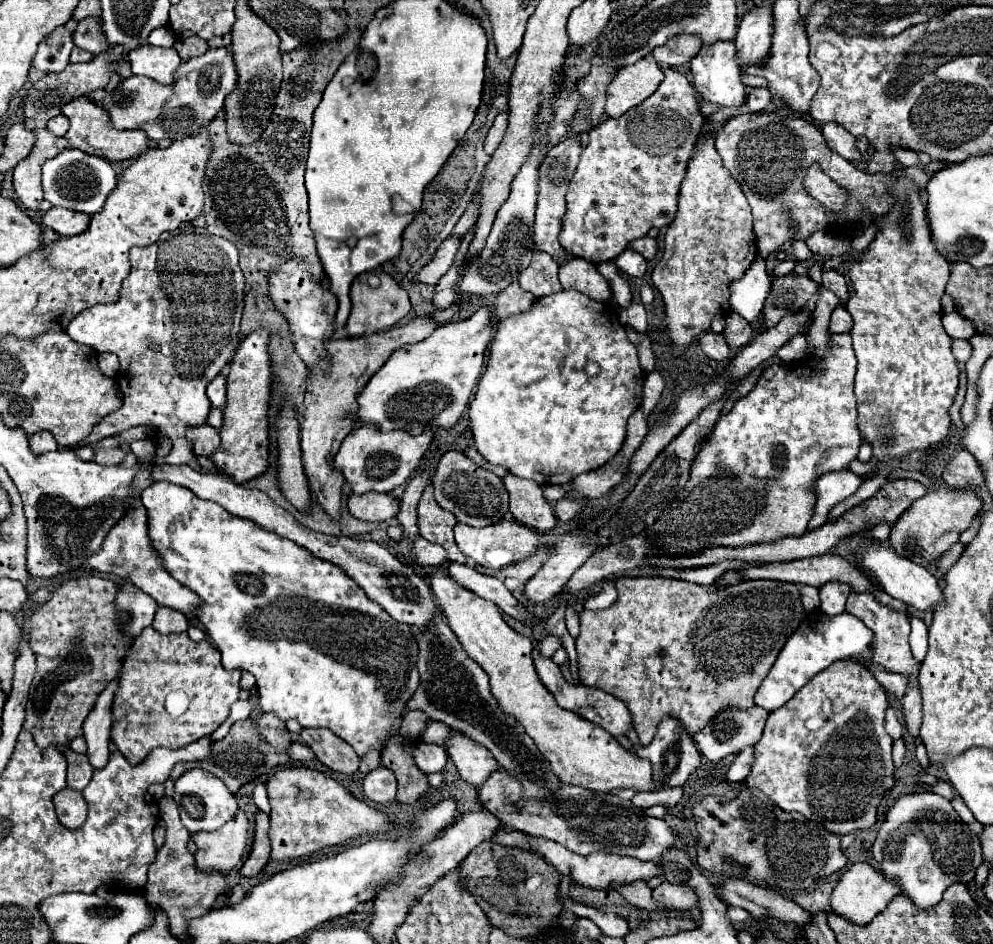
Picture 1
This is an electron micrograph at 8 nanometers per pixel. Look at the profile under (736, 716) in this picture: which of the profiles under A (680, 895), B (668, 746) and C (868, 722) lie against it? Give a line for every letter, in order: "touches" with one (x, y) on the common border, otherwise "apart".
A: apart
B: touches (696, 747)
C: touches (763, 729)

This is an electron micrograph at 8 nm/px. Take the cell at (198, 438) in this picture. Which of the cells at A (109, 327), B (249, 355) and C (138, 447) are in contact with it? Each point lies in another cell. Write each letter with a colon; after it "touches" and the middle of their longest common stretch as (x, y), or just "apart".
A: touches (190, 439)
B: touches (220, 444)
C: apart

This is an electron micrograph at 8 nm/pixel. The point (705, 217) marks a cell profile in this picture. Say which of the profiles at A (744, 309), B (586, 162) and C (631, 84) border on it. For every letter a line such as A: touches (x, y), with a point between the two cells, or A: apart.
A: touches (737, 278)
B: touches (683, 178)
C: apart

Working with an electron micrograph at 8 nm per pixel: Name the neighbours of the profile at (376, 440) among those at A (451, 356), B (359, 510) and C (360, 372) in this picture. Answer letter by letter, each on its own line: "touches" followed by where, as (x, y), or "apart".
A: touches (397, 428)
B: touches (371, 490)
C: touches (338, 451)

